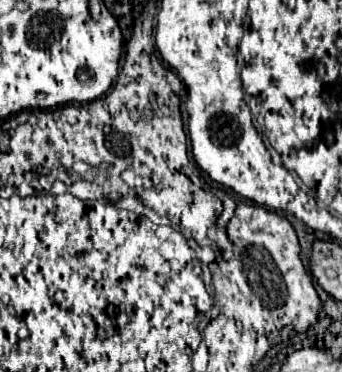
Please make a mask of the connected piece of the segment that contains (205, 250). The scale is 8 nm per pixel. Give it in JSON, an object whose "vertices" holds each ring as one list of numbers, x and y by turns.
{"vertices":[[193,239,188,240,189,243,191,243,192,246,195,245,195,251,196,251,196,256,198,260,200,261,200,266,202,270,204,271,205,274,205,284,208,280,211,280,211,273,209,269,209,264,213,262,213,260,216,260,216,252,212,250,209,247,201,247,197,245,197,242,194,242]]}

